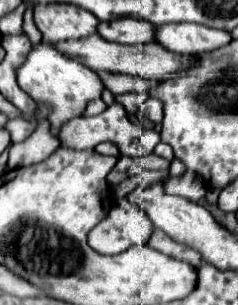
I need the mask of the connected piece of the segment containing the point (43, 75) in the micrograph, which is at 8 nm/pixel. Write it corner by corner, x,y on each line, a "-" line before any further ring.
43,43
33,47
25,63
17,69
17,83
33,101
45,103
47,107
51,107
47,121
51,123
53,131
57,131
65,121
79,117
85,111
87,103
93,99
99,99
103,93
103,83
95,71
61,55
59,51

